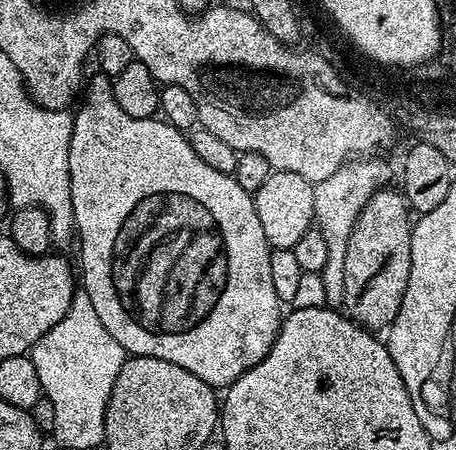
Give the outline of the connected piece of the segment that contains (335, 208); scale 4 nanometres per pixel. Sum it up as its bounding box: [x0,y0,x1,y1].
[314,159,388,307]

